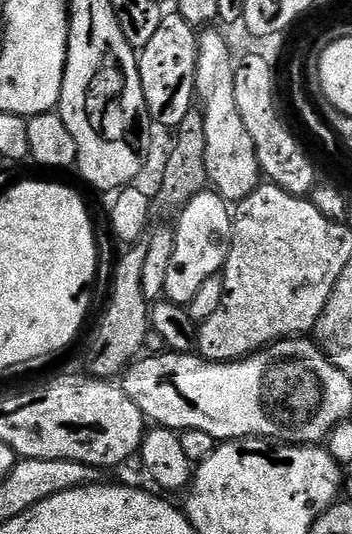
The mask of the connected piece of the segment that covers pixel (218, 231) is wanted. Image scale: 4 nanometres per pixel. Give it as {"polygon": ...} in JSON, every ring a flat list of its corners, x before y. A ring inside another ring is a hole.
{"polygon":[[202,191,193,195,178,214,179,222,173,225,175,242,173,257,165,274,163,292,166,300,184,307,191,304,193,295,209,275,220,275,231,246,232,210,223,196,214,191]]}

